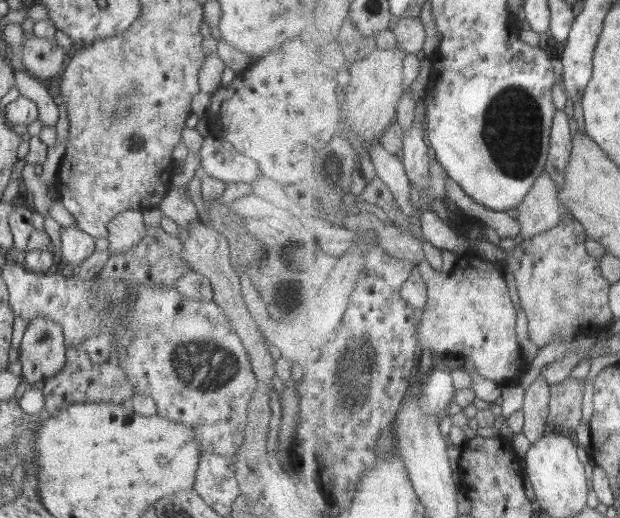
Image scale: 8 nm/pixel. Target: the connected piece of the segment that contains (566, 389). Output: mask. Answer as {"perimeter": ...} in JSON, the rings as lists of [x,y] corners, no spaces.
{"perimeter":[[[571,377],[562,384],[554,385],[552,393],[551,428],[573,432],[584,420],[586,379]]]}

